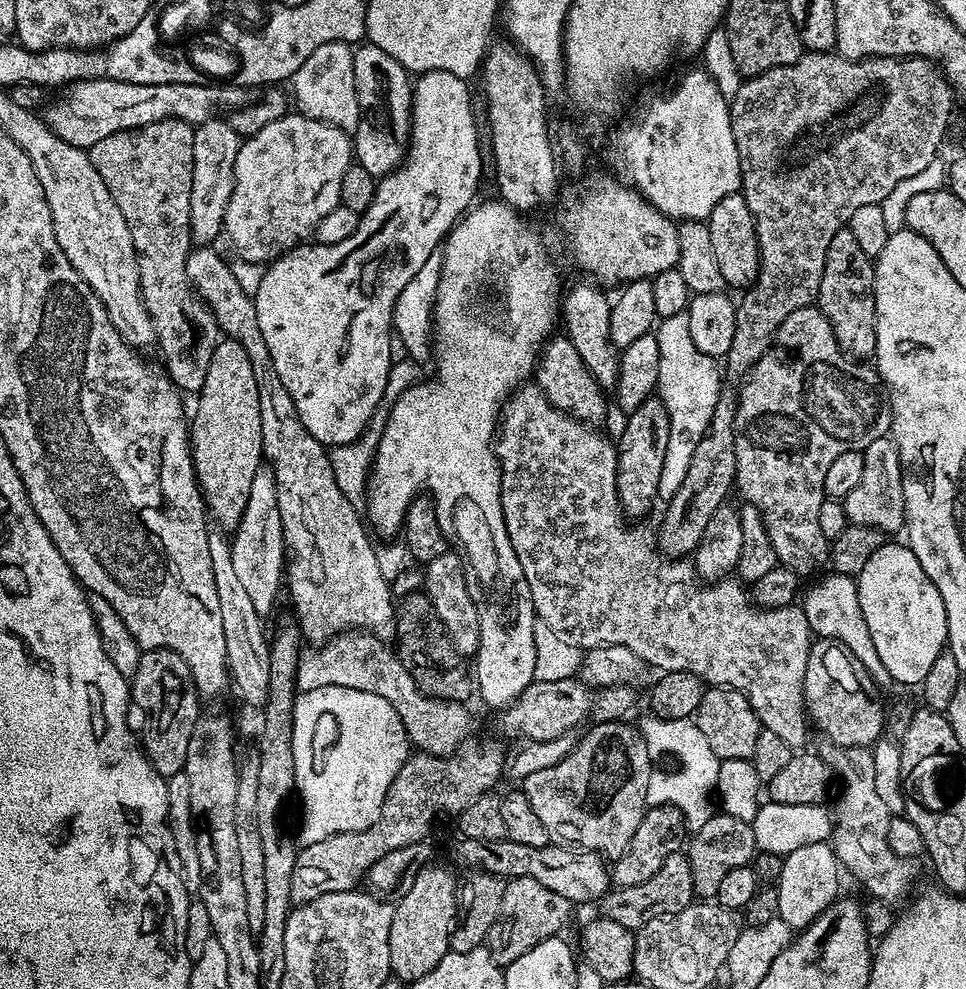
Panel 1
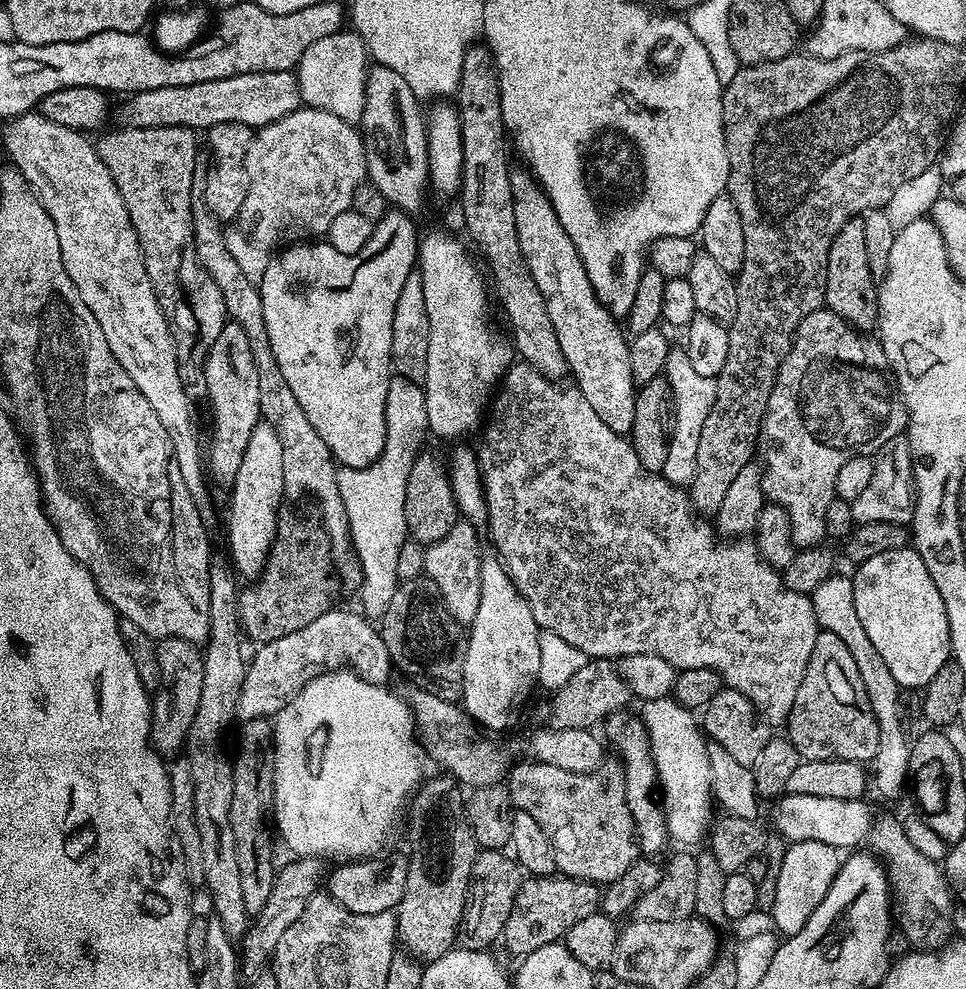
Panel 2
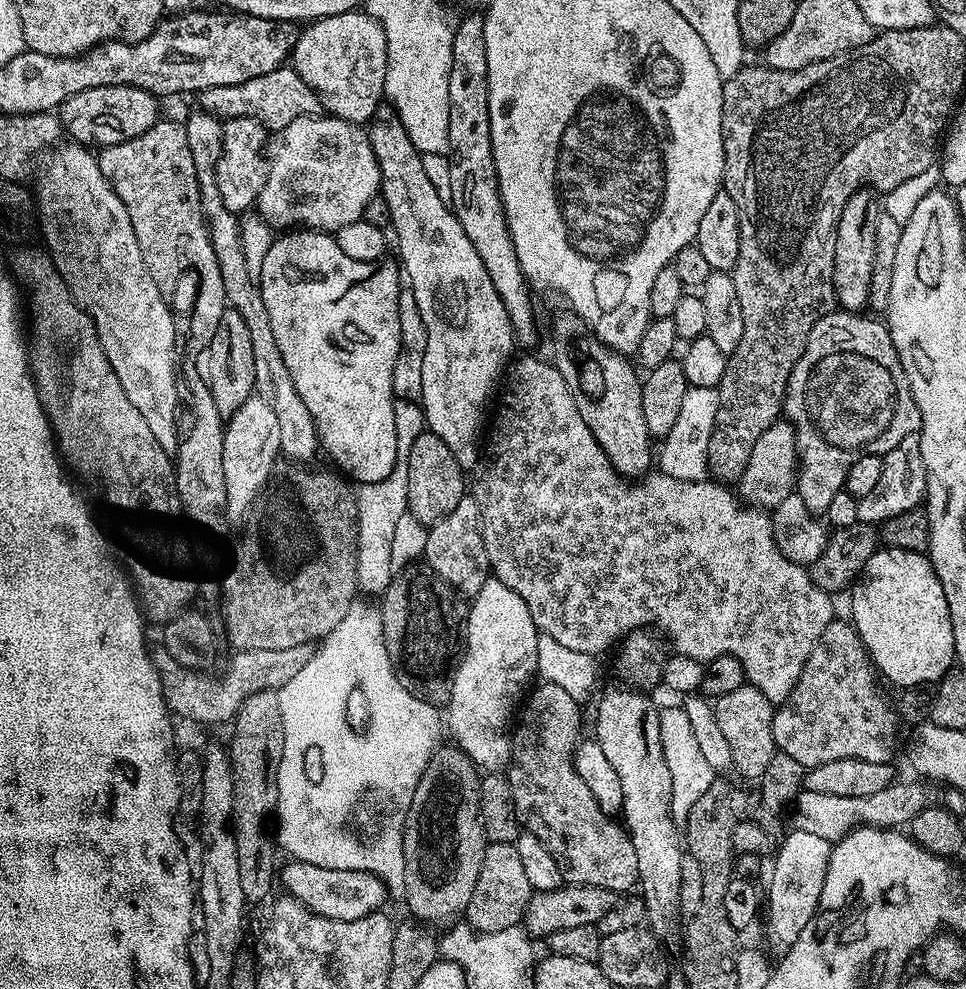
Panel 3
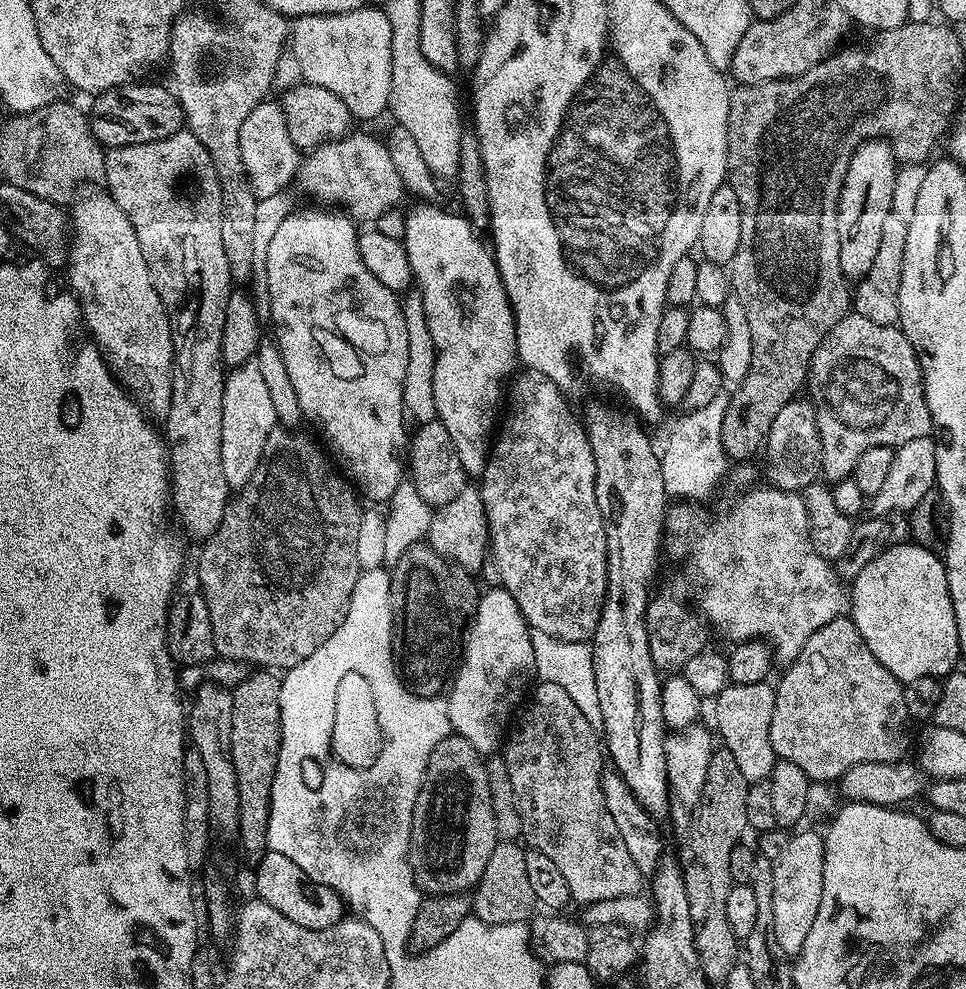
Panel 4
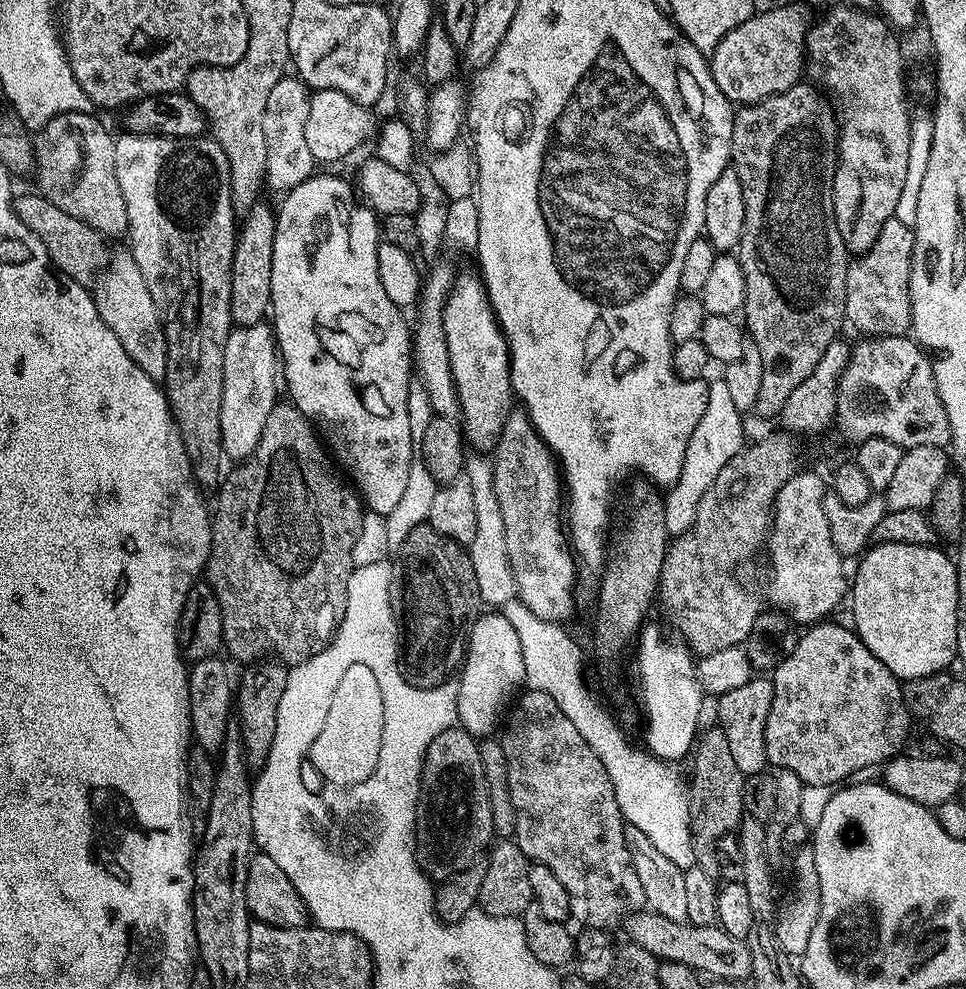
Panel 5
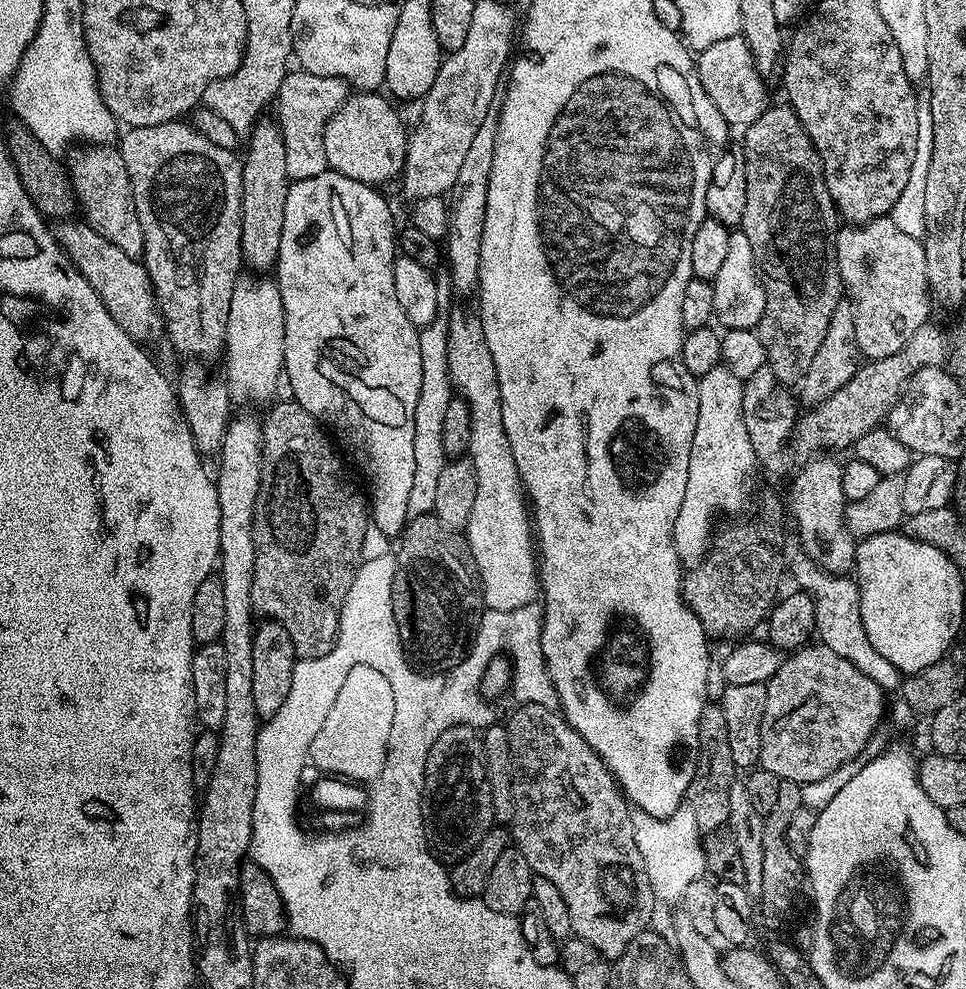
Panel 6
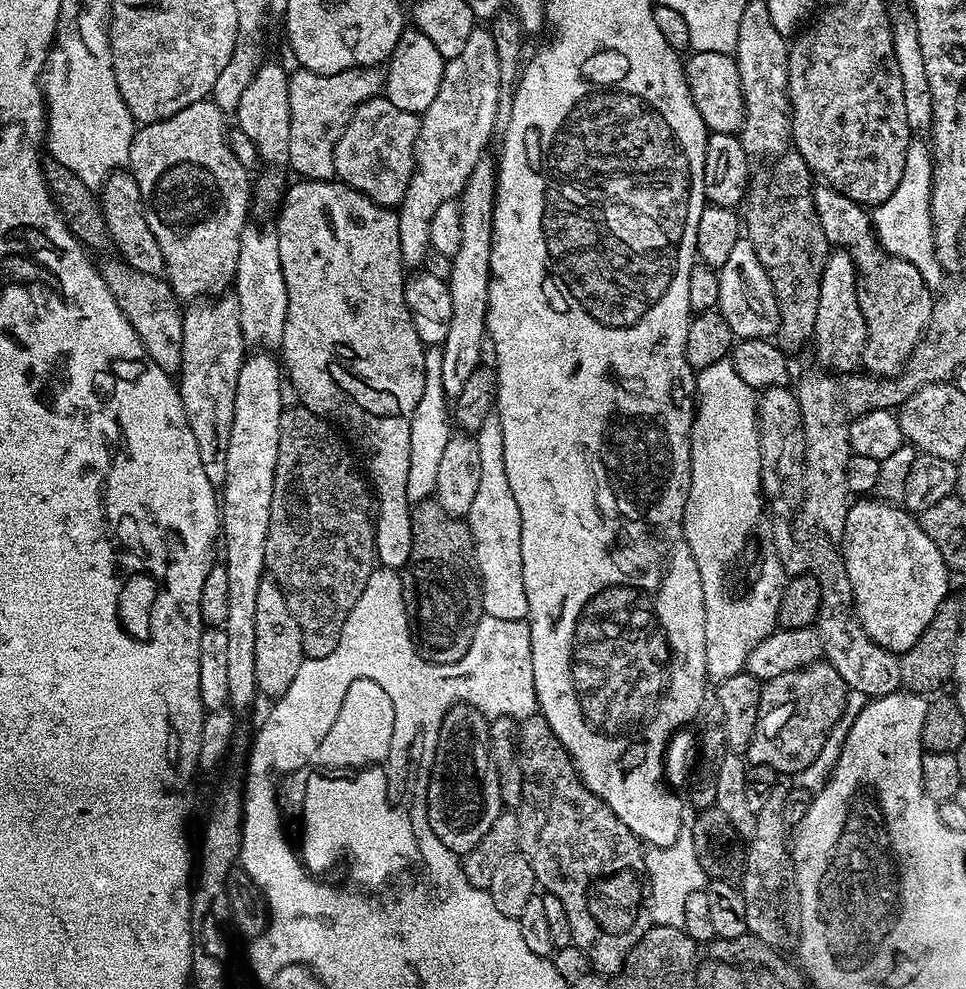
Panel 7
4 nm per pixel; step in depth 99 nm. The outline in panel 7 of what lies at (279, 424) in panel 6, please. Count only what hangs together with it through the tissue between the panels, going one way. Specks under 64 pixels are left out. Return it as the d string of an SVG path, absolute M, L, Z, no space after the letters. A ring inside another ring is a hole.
M303 406L285 407L284 413L280 415L280 425L278 426L280 435L278 438L278 466L274 470L274 498L270 506L270 530L266 534L266 546L264 547L264 567L267 575L275 580L276 585L282 590L282 594L286 598L286 606L290 606L290 614L294 614L294 619L297 620L298 626L302 630L302 646L304 655L308 658L322 658L326 654L330 654L334 650L334 646L338 646L342 626L346 622L350 610L358 602L358 598L374 570L374 508L370 503L370 488L358 464L358 469L356 469L356 464L352 461L353 453L346 447L343 439L340 441L336 437L335 430L337 431L323 416L316 416L309 408Z

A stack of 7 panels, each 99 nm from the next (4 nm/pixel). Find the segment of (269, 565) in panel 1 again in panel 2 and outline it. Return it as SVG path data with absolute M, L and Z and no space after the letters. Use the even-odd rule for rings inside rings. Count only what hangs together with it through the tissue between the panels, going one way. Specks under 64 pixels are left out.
M267 422L254 426L250 434L250 442L246 442L246 450L242 454L242 464L238 466L238 474L230 485L232 501L228 504L228 552L230 563L241 577L255 578L260 575L268 557L270 546L276 533L276 518L281 511L280 499L285 499L284 479L282 478L282 442L278 442L276 428Z

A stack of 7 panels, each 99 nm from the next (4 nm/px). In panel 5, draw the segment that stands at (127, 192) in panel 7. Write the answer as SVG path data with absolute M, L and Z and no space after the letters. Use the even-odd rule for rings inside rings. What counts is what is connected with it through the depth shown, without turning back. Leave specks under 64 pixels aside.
M63 112L46 122L34 136L34 147L36 149L36 163L34 165L35 187L40 195L46 197L58 210L66 210L78 222L86 222L101 236L123 237L128 231L128 219L126 218L126 202L122 199L122 189L118 187L118 174L114 174L114 136L108 133L108 128L87 112Z

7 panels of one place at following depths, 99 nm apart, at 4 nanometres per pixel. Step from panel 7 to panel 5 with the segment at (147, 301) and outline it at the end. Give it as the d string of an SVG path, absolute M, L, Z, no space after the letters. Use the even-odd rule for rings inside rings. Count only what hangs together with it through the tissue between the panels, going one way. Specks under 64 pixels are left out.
M39 191L24 192L15 197L14 207L18 218L26 222L26 226L42 242L48 251L49 261L54 265L57 273L63 274L69 280L76 280L85 286L91 285L99 276L100 271L108 267L110 251L106 245L105 237L99 232L86 226L86 222L78 222L78 218L73 218L66 214L66 210L58 210L54 202L50 202L46 197L40 195Z

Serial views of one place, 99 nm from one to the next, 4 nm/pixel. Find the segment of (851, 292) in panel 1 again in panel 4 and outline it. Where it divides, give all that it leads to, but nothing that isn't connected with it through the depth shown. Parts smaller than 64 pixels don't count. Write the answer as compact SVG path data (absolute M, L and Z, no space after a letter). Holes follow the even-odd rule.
M866 140L859 144L856 153L850 158L850 166L846 170L844 185L840 191L840 201L836 217L838 218L838 258L842 262L842 274L849 281L863 280L878 255L878 245L882 243L882 226L886 214L892 212L892 195L898 171L898 161L887 140Z

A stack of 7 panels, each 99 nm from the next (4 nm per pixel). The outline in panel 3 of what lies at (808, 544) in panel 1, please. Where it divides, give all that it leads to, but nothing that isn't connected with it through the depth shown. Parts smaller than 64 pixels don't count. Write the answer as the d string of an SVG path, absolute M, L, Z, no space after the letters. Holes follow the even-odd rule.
M834 310L814 322L806 350L802 350L802 358L798 358L790 374L782 412L796 432L796 446L800 450L798 494L808 509L817 514L827 513L834 494L844 491L846 474L858 458L883 456L894 450L902 438L915 436L920 430L918 402L914 402L910 382L902 370L898 350L894 350L887 323L859 312Z

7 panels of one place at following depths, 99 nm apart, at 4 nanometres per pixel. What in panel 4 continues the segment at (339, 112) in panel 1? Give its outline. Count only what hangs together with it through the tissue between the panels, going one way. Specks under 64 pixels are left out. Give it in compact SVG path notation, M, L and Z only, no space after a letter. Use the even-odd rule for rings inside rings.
M383 7L299 17L290 28L290 52L296 55L296 64L304 75L301 77L314 86L326 86L330 94L338 94L357 121L388 112L392 31Z

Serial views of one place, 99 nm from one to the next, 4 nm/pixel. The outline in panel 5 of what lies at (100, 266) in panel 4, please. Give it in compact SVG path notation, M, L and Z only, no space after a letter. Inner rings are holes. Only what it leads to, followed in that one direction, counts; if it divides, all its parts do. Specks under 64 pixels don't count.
M120 252L111 257L108 267L100 271L90 288L94 302L98 306L98 314L102 314L102 322L118 334L118 342L122 342L122 350L134 358L150 378L160 382L168 375L168 343L164 333L164 323L160 321L158 310L154 306L154 298L150 298L150 290L146 290L146 278L142 278L142 270L138 270L138 262L127 252Z

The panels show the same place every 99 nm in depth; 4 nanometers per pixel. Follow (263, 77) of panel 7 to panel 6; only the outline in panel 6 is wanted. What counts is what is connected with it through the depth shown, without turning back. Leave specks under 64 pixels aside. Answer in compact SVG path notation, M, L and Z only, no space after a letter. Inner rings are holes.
M272 118L256 121L248 140L248 153L242 156L242 214L240 215L240 255L243 263L264 274L275 269L278 250L282 246L282 218L286 214L286 194L290 183L286 174L286 146L282 142L280 126Z

